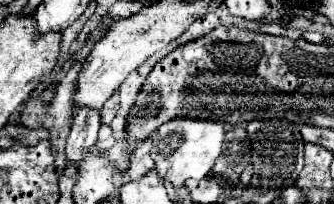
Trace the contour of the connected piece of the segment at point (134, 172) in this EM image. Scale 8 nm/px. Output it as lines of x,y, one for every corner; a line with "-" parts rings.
147,137
145,141
141,141
141,143
137,145
137,149
133,151
133,155
131,155
131,163
129,163
129,169
127,169
127,175
129,175
131,179
141,177
143,173
147,173
149,169
155,167
149,151
151,151
151,137

